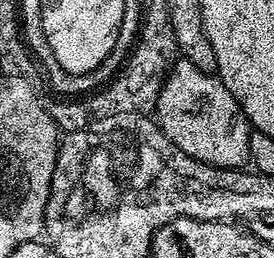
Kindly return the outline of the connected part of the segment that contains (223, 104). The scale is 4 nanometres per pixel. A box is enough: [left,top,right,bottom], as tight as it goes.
[154,58,253,169]

